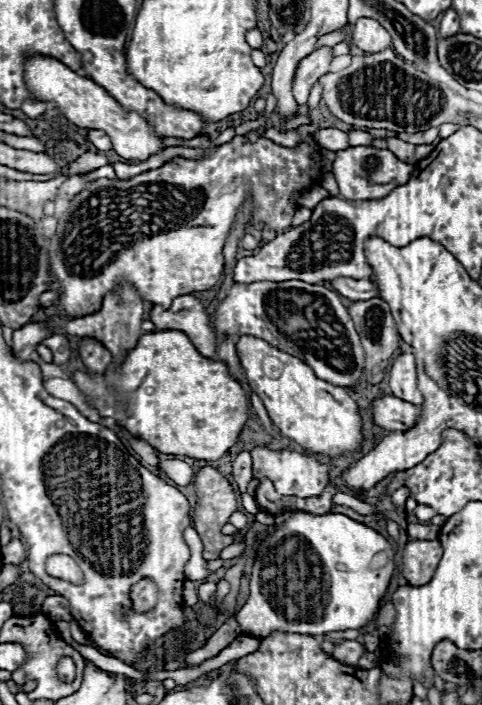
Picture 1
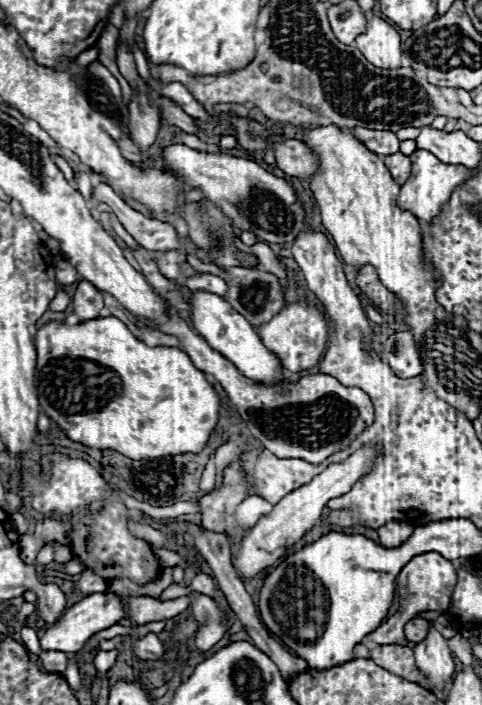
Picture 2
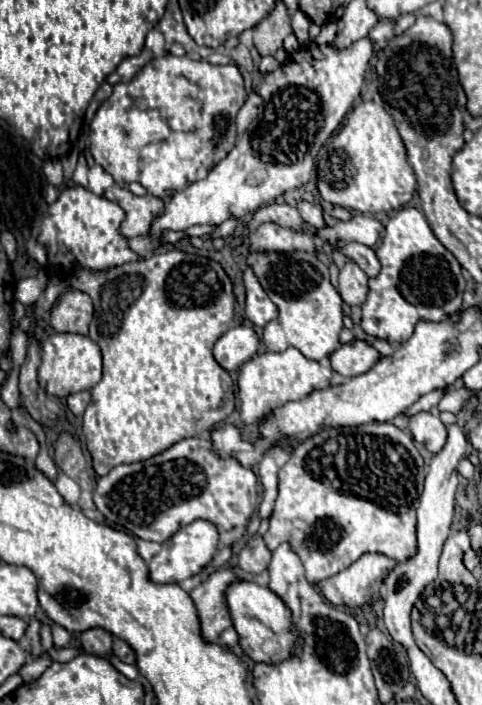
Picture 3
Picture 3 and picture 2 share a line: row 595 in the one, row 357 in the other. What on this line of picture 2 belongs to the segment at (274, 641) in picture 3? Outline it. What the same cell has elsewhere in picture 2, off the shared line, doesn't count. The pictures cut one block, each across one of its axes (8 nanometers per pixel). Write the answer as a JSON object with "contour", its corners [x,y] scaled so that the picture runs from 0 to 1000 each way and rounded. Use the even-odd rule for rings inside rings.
{"contour":[[[407,411],[394,420],[394,434],[398,434],[398,460],[415,471],[415,477],[444,496],[469,505],[510,536],[544,542],[544,545],[573,545],[589,536],[581,511],[552,496],[527,462],[502,445],[490,445],[490,440],[481,440],[481,434],[473,434],[473,428],[461,420],[427,414],[427,411]]]}

